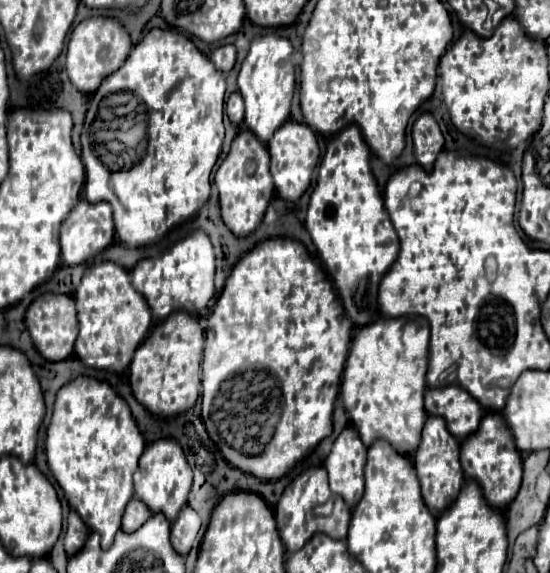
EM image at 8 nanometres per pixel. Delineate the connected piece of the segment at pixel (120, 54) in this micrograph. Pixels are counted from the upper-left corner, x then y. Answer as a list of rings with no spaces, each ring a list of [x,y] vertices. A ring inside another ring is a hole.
[[[110,16],[86,18],[70,34],[68,52],[66,52],[66,72],[72,84],[80,92],[94,94],[98,86],[102,84],[102,80],[124,64],[130,48],[132,48],[132,38],[120,20],[110,18]]]

